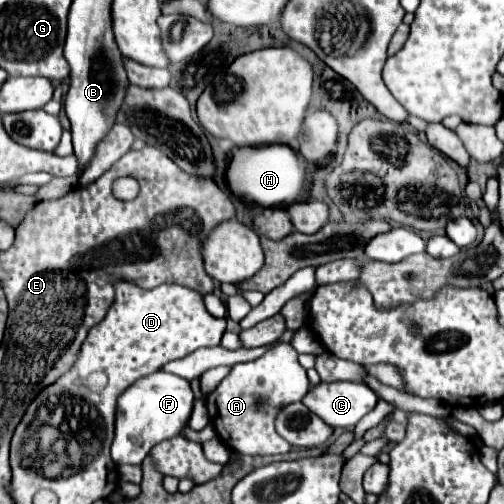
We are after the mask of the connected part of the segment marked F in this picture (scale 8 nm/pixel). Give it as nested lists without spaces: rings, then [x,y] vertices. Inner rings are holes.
[[[156,371],[140,377],[128,387],[116,403],[116,437],[112,443],[112,459],[118,465],[140,465],[154,445],[182,433],[182,427],[190,419],[194,395],[190,383],[178,375]]]

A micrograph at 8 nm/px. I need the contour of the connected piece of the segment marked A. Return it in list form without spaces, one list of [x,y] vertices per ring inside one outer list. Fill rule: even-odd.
[[[290,343],[270,347],[260,359],[232,365],[230,373],[206,397],[210,421],[218,437],[242,455],[278,455],[288,453],[290,445],[280,439],[274,429],[274,419],[282,407],[302,401],[310,381],[306,369],[298,363],[298,353]]]

